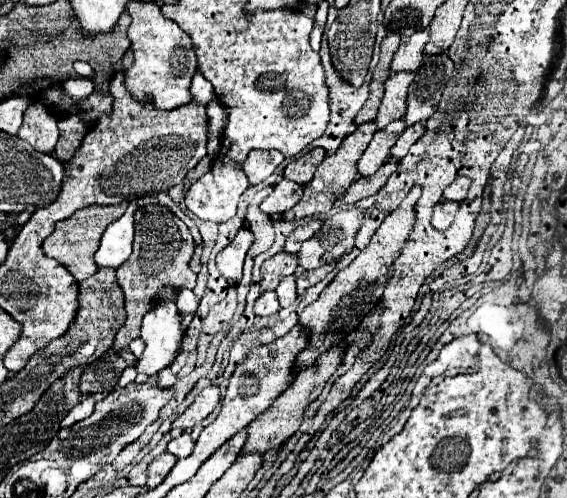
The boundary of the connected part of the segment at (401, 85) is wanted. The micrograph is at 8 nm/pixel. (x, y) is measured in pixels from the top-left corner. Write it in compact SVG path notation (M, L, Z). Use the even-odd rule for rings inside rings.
M402 71L402 73L392 73L384 85L384 97L376 115L376 125L378 129L384 129L388 123L394 119L402 119L406 113L406 91L408 85L412 83L414 73Z

